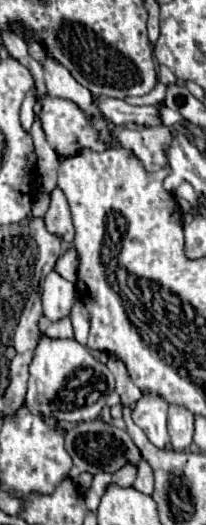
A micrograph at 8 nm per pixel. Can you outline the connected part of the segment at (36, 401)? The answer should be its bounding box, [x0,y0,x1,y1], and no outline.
[25,336,115,424]

